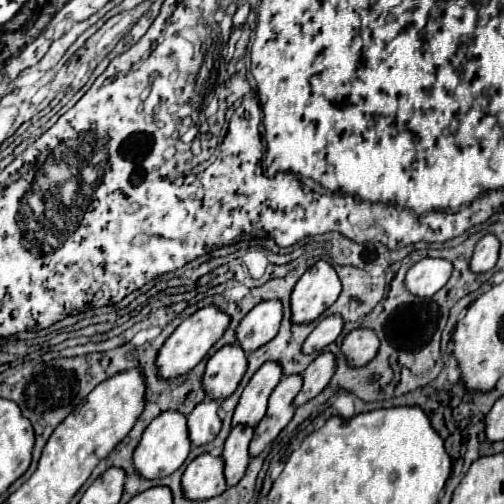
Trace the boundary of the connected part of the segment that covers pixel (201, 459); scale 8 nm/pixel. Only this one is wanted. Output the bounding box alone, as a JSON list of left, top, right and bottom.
[182,454,226,500]

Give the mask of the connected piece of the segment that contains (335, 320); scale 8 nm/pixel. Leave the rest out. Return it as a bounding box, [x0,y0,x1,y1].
[302,316,342,354]

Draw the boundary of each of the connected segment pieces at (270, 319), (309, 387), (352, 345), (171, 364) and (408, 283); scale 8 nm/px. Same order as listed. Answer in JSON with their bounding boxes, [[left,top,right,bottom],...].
[[236,300,282,354],[294,352,334,406],[340,328,378,366],[156,306,230,380],[404,258,452,298]]

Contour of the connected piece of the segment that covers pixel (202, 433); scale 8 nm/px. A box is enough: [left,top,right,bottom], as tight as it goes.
[188,400,220,446]

